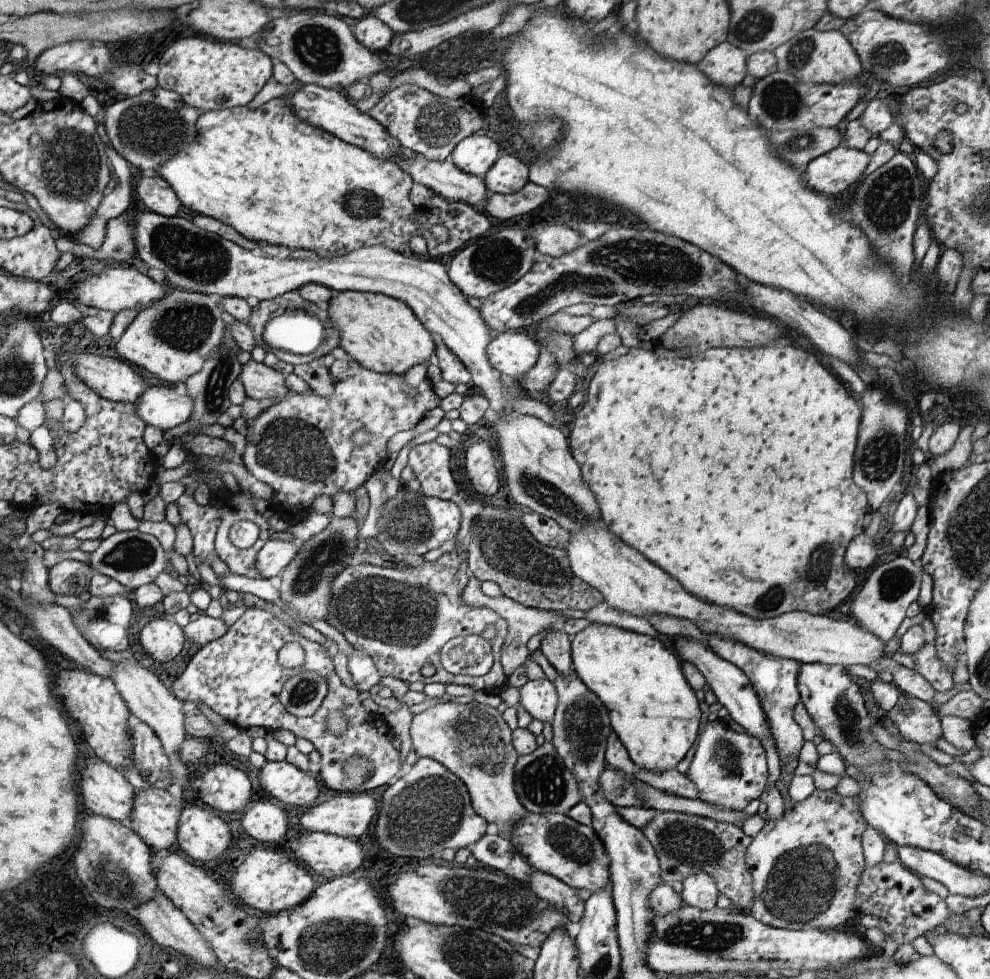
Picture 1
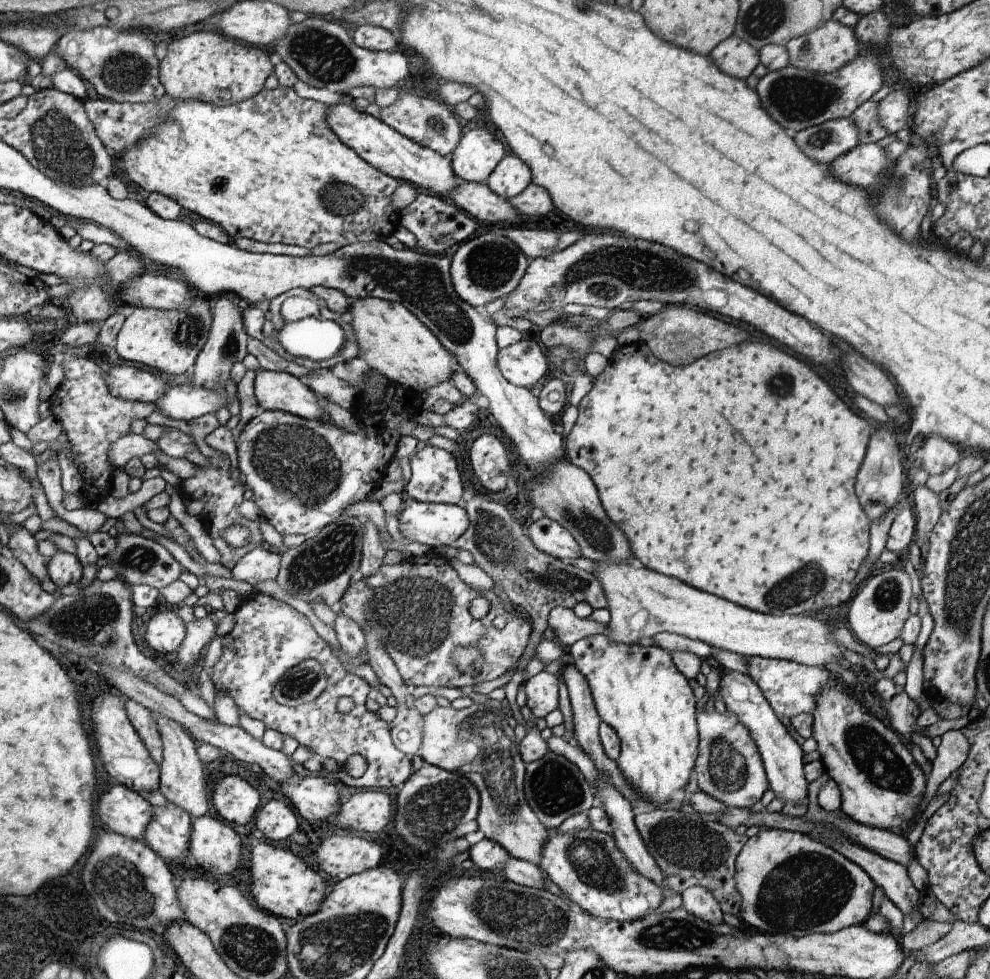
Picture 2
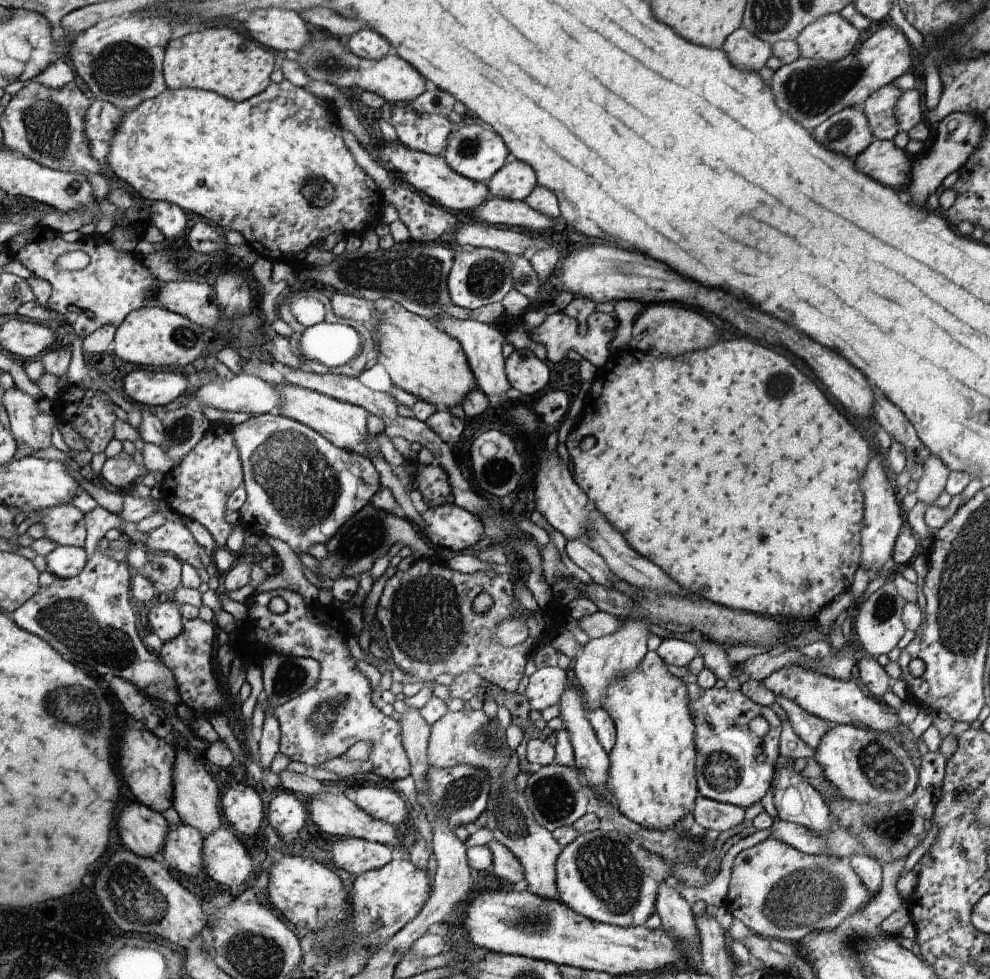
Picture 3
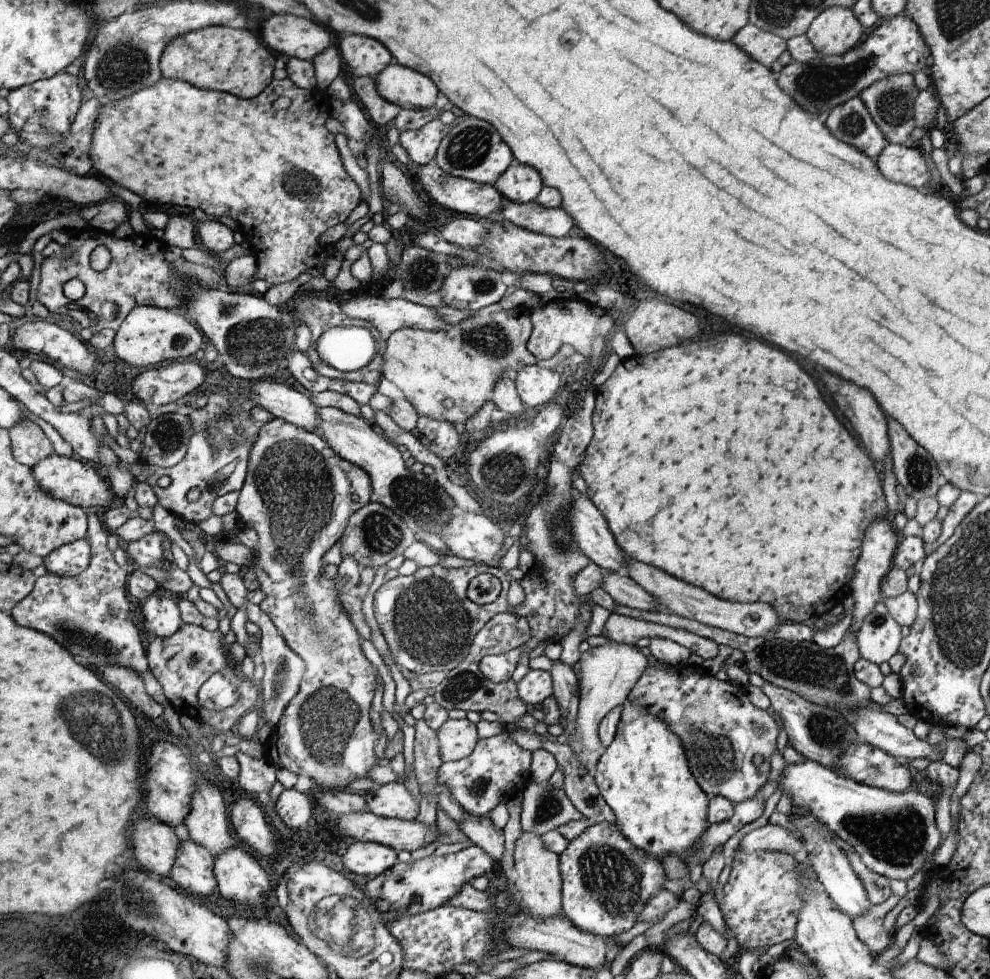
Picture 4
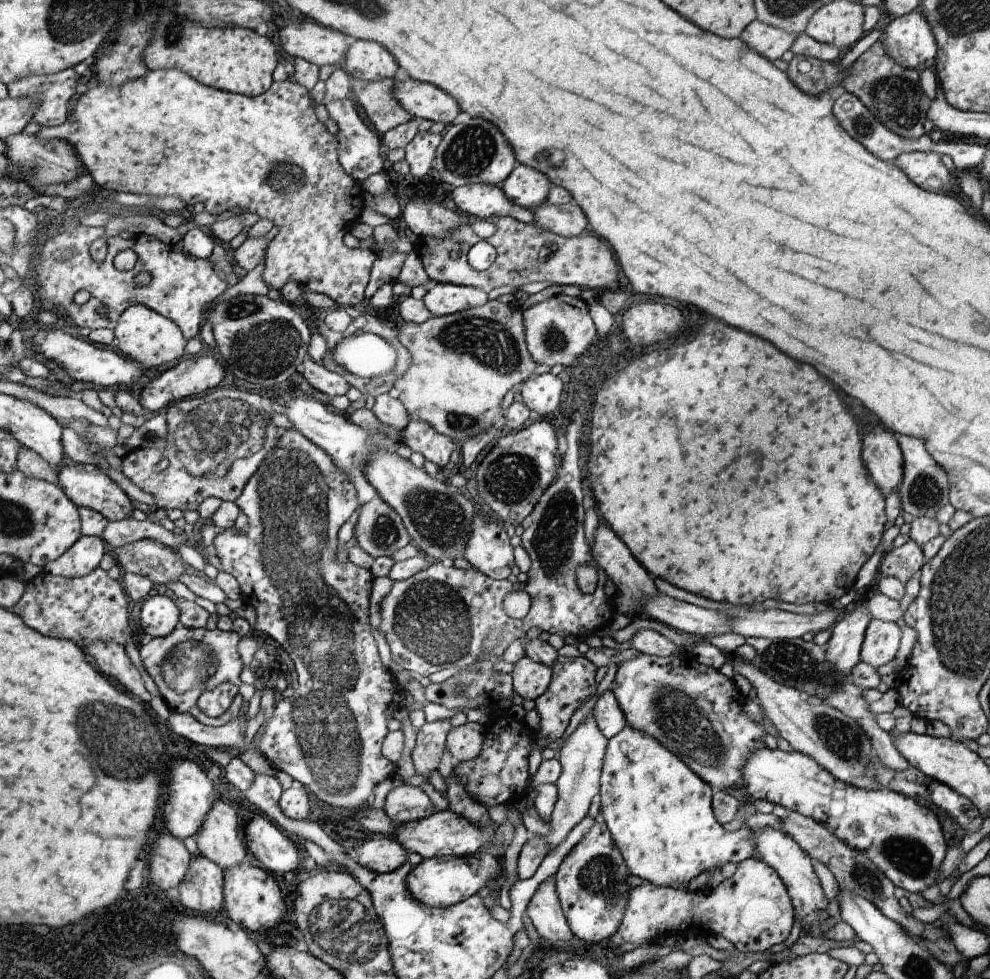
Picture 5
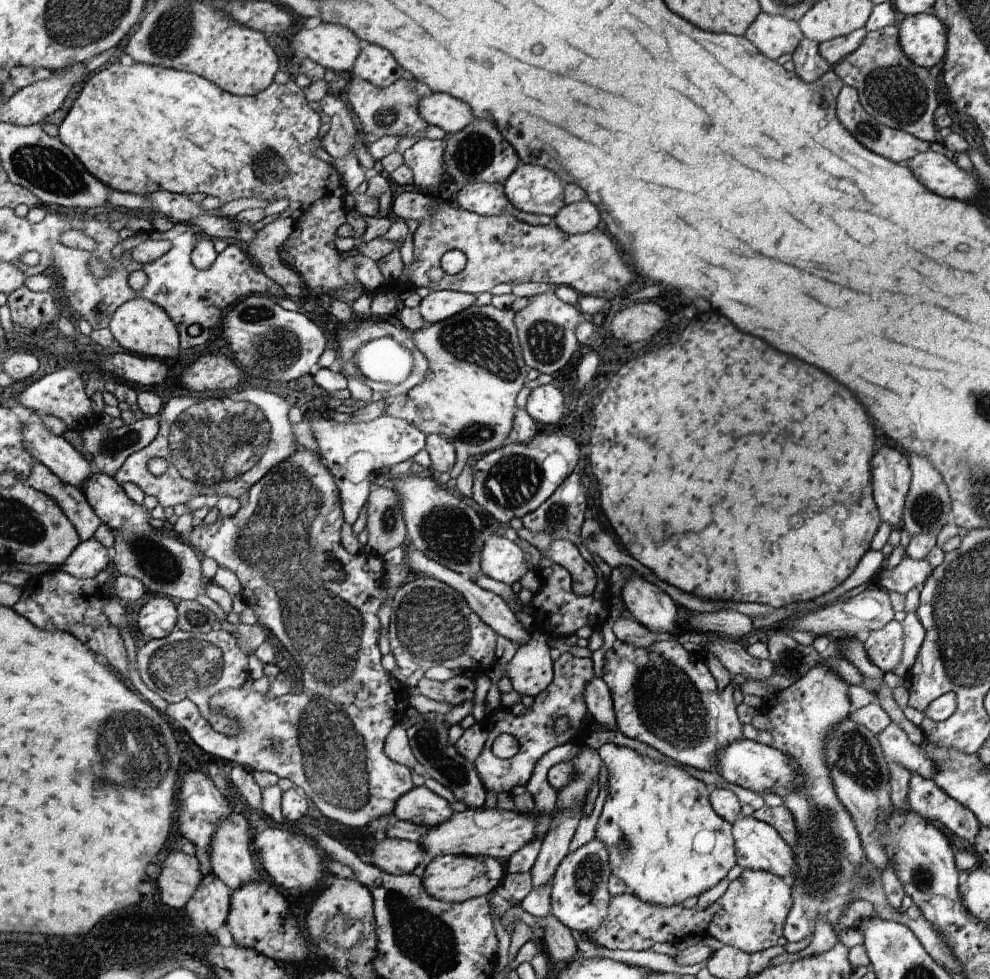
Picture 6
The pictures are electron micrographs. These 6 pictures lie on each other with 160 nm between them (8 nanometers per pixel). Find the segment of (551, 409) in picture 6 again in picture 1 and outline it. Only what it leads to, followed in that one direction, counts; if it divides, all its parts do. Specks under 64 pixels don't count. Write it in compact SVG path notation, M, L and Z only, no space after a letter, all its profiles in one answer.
M529 330L499 333L488 346L491 366L517 381L536 364L539 354L540 347Z

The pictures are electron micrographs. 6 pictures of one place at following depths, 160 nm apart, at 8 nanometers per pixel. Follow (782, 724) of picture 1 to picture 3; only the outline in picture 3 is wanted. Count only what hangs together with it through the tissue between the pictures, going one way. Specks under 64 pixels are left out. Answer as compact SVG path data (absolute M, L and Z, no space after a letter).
M788 665L775 670L762 681L762 684L772 690L775 696L790 699L818 718L839 724L850 723L857 727L890 733L893 737L898 732L900 718L887 712L882 701L874 702L872 698L864 695L864 692L850 679L843 681L835 679L813 669L805 669L800 665Z

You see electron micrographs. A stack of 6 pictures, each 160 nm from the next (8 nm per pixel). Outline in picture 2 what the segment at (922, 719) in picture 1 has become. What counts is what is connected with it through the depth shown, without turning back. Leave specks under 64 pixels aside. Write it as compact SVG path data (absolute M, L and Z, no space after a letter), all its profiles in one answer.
M902 688L887 703L887 711L887 720L890 720L891 728L902 734L904 738L910 740L913 733L925 736L926 728L917 725L922 710Z

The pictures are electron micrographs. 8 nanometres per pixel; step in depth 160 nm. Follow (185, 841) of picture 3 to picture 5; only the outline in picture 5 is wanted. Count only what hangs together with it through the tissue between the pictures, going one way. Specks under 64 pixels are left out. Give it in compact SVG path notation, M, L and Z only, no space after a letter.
M202 854L193 855L184 882L178 885L181 903L200 914L217 912L225 904L225 873Z

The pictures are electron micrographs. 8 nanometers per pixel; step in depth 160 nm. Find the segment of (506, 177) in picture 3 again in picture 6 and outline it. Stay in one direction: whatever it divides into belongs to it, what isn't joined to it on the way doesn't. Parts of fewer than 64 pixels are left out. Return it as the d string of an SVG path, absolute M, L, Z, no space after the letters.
M521 163L504 182L510 202L518 210L554 217L565 205L562 182L546 168Z

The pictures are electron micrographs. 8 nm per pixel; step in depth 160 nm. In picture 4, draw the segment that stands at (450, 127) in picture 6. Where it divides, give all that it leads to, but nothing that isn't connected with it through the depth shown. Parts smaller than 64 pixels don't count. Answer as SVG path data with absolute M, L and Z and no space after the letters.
M395 61L386 65L375 79L378 94L402 109L430 108L440 94L428 76Z

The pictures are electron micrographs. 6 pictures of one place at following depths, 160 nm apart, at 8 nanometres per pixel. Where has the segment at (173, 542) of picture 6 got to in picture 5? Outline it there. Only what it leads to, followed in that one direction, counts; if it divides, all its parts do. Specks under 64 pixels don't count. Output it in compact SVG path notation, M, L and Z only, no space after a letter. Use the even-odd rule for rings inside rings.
M66 459L63 465L58 467L58 485L68 495L68 497L79 507L86 507L103 514L110 521L119 521L123 518L131 516L132 504L128 500L128 496L122 492L121 486L115 483L105 471L93 464L77 463L72 459ZM152 538L136 540L119 547L113 554L122 574L146 575L156 585L177 581L184 572L180 553Z

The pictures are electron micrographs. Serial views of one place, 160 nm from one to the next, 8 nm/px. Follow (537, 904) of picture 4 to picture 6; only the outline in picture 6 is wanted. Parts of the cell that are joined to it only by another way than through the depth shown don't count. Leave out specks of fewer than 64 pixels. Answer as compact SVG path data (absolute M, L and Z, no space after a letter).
M550 913L546 917L537 916L535 920L544 929L542 943L548 956L556 960L572 962L576 956L580 956L573 933L565 924Z

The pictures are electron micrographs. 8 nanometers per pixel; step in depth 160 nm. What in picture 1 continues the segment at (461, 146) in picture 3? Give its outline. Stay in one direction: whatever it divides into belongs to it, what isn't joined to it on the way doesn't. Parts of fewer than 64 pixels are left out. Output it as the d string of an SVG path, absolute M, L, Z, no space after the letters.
M473 134L466 137L464 141L451 153L453 163L465 173L482 176L496 164L498 160L498 145L496 141L487 136Z

